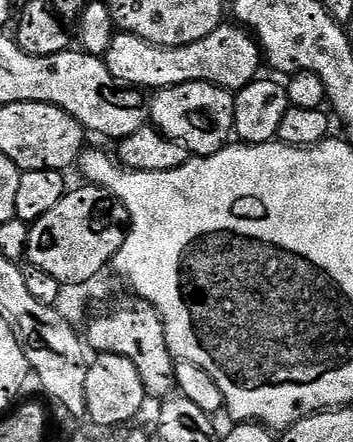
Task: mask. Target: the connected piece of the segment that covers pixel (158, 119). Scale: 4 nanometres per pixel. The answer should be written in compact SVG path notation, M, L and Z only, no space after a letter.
M204 81L159 88L148 100L148 120L172 142L180 142L194 156L211 156L227 147L234 130L234 96L225 88Z

